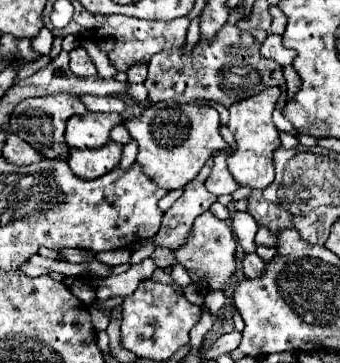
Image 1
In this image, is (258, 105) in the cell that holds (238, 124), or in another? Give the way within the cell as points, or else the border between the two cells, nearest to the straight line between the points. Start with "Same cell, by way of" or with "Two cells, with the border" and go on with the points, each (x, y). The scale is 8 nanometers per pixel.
Same cell, by way of (253, 118)

